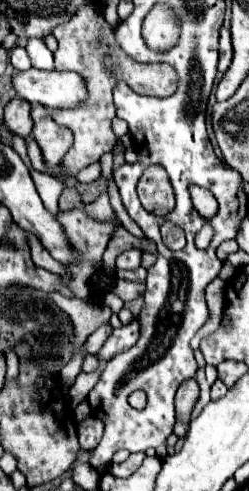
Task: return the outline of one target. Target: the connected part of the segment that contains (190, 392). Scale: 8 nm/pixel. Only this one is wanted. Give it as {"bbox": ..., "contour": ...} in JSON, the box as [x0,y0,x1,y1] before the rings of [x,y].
{"bbox":[175,378,199,436],"contour":[[[195,378],[185,380],[179,390],[177,390],[177,398],[175,398],[175,412],[177,412],[177,422],[175,422],[175,434],[177,436],[185,436],[187,434],[187,422],[189,422],[189,414],[195,406],[199,398],[199,384]]]}

